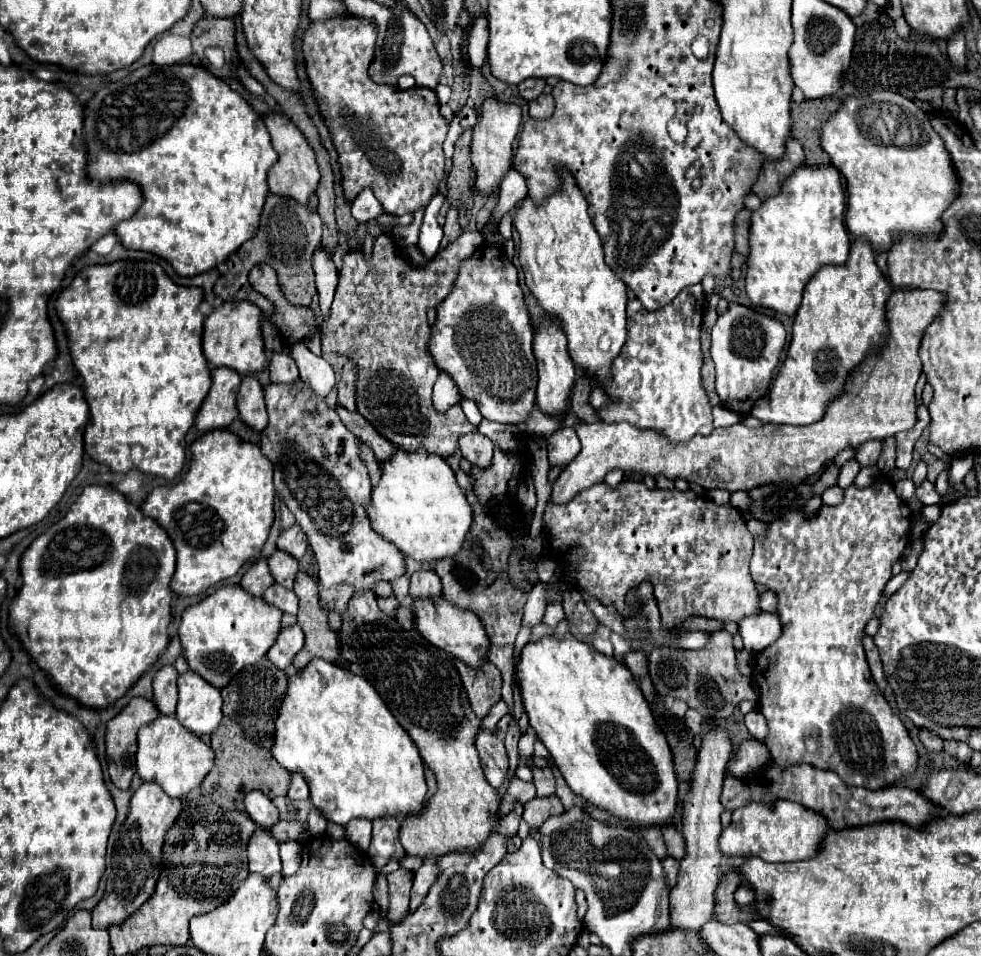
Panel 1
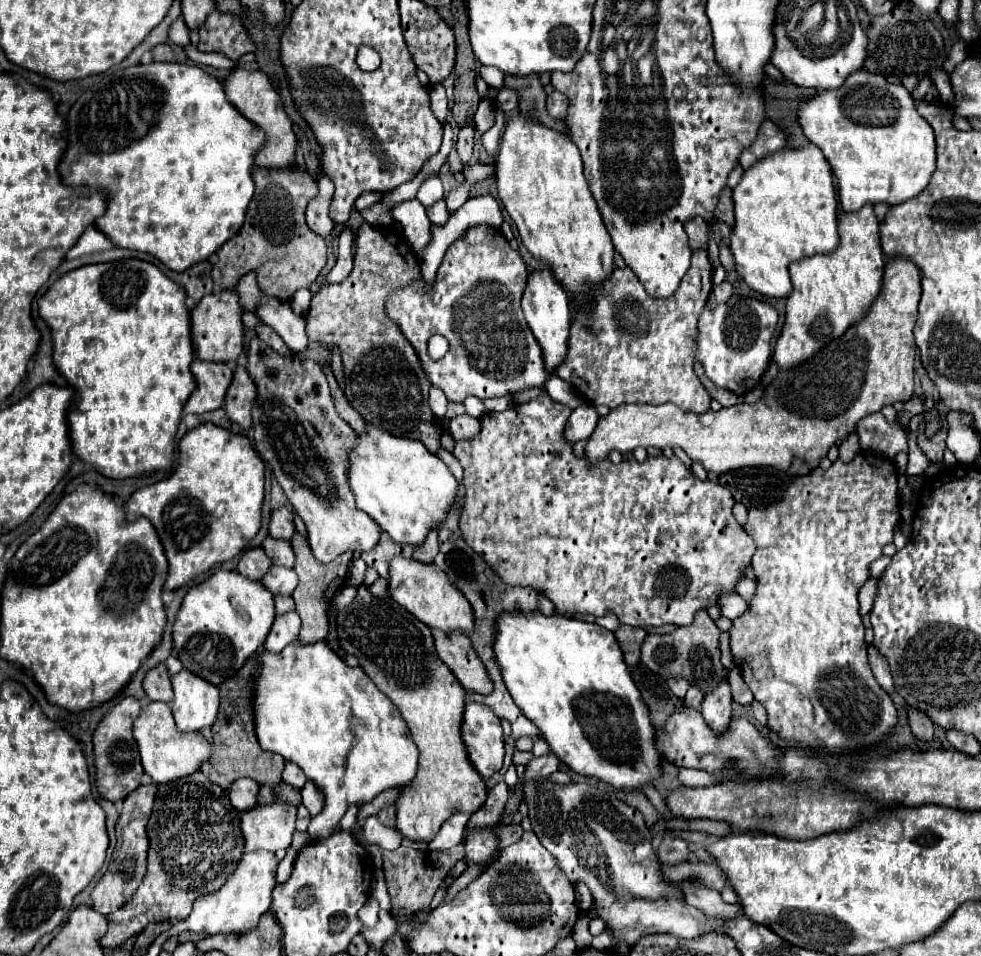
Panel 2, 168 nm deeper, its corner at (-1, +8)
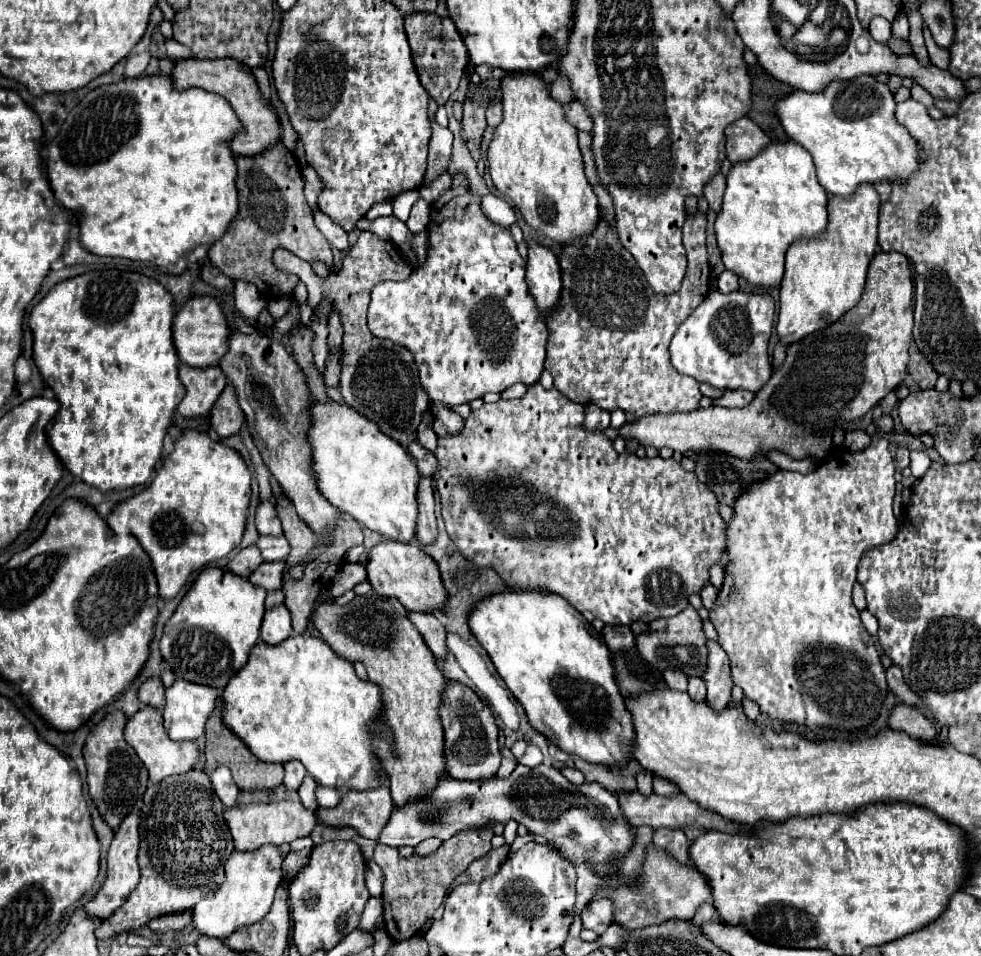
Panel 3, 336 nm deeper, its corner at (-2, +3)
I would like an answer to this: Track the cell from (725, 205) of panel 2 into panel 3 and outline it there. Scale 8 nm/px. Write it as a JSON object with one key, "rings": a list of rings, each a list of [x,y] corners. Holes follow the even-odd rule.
{"rings":[[[721,174],[721,176],[715,176],[715,180],[711,180],[711,184],[707,184],[707,188],[705,188],[705,198],[713,212],[721,210],[723,194],[725,194],[725,176]]]}

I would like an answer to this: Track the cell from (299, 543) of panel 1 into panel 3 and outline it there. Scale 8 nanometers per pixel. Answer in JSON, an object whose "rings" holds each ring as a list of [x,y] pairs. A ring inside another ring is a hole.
{"rings":[[[261,502],[255,514],[255,524],[259,534],[263,536],[283,536],[281,520],[277,516],[277,508],[273,502]]]}

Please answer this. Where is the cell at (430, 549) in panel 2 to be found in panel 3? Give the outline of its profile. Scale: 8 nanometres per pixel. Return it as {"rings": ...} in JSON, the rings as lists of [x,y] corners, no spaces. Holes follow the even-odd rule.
{"rings":[[[421,476],[419,484],[419,520],[417,520],[417,540],[421,546],[431,546],[437,540],[437,522],[433,514],[433,486],[431,480]]]}

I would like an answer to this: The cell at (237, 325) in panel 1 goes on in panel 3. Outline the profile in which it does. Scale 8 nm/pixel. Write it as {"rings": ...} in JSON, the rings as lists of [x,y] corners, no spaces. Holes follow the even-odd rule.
{"rings":[[[193,296],[173,320],[173,340],[179,360],[195,368],[207,368],[211,364],[219,364],[227,354],[229,336],[231,336],[229,324],[225,320],[221,306],[213,296]]]}

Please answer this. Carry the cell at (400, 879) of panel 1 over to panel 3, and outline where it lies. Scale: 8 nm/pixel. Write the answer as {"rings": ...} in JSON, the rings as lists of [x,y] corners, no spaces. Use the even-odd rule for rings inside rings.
{"rings":[[[491,826],[467,828],[465,832],[459,832],[457,836],[445,840],[435,854],[423,858],[417,854],[413,854],[411,858],[403,858],[399,856],[397,848],[377,844],[373,860],[381,866],[385,874],[381,898],[383,898],[383,920],[387,934],[395,940],[405,940],[417,934],[433,918],[433,912],[441,906],[455,876],[459,876],[473,860],[485,856],[491,850],[491,838],[493,838]]]}

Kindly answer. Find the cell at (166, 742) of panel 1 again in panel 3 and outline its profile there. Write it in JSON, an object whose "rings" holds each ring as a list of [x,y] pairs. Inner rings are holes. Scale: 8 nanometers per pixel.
{"rings":[[[143,706],[141,710],[137,710],[125,726],[125,738],[127,742],[135,748],[137,756],[141,758],[141,762],[145,764],[147,772],[149,772],[149,782],[159,784],[161,780],[165,780],[171,774],[183,774],[193,770],[197,758],[199,758],[199,746],[195,742],[173,742],[165,728],[163,728],[163,714],[157,708],[151,706]]]}

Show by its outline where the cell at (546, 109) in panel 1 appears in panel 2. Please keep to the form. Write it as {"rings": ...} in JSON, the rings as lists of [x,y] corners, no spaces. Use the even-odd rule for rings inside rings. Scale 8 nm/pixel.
{"rings":[[[554,91],[554,93],[548,97],[546,107],[548,107],[548,113],[550,113],[552,117],[564,119],[564,117],[566,117],[566,111],[568,111],[568,99],[566,99],[566,95]]]}

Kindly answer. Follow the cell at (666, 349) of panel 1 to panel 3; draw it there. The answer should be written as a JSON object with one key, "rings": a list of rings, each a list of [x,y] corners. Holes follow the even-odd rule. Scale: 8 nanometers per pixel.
{"rings":[[[699,212],[697,216],[689,216],[685,226],[683,226],[683,244],[685,244],[685,250],[687,250],[687,274],[683,278],[683,286],[679,288],[679,292],[671,294],[671,296],[655,296],[655,292],[651,290],[651,286],[647,284],[641,268],[635,264],[633,256],[623,248],[623,244],[619,242],[617,238],[617,232],[615,232],[615,226],[609,226],[605,224],[603,220],[599,222],[599,232],[595,232],[595,236],[591,236],[591,240],[577,240],[575,244],[565,244],[563,250],[561,250],[561,256],[559,256],[559,264],[561,264],[561,274],[563,274],[563,294],[561,294],[561,302],[559,306],[555,308],[555,312],[549,316],[549,322],[547,322],[547,328],[549,328],[549,342],[547,342],[547,360],[545,360],[545,370],[553,376],[555,380],[555,388],[559,392],[563,392],[569,400],[575,400],[575,402],[581,402],[581,404],[595,404],[603,410],[625,410],[625,412],[631,412],[635,414],[637,418],[639,416],[647,416],[647,414],[653,414],[653,412],[689,412],[689,410],[695,410],[699,408],[699,400],[703,398],[703,394],[699,392],[699,382],[691,376],[685,376],[685,374],[679,374],[675,372],[675,368],[671,366],[669,362],[669,342],[675,334],[675,330],[679,328],[679,324],[683,324],[683,320],[687,320],[691,316],[691,312],[703,302],[703,298],[707,296],[709,292],[709,264],[707,264],[707,248],[705,248],[705,226],[707,226],[707,218]]]}

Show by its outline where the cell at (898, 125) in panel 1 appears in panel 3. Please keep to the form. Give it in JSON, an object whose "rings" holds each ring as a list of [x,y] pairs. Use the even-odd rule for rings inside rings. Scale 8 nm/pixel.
{"rings":[[[857,76],[853,80],[829,84],[829,88],[819,94],[795,90],[791,96],[777,104],[777,114],[785,132],[813,156],[817,178],[823,188],[833,196],[851,198],[861,184],[875,186],[887,182],[891,186],[907,186],[909,178],[913,178],[925,164],[925,160],[921,158],[921,144],[909,134],[907,128],[897,122],[895,106],[897,102],[887,84],[879,82],[873,76]]]}

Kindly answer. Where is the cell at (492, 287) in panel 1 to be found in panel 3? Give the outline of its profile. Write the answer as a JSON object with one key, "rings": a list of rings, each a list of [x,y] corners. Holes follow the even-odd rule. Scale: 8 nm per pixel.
{"rings":[[[453,178],[453,186],[449,192],[445,192],[433,206],[431,206],[431,224],[427,226],[429,230],[429,256],[427,262],[421,268],[415,268],[413,274],[403,280],[403,282],[383,282],[377,284],[371,292],[371,304],[369,304],[369,330],[373,336],[377,338],[385,338],[391,340],[395,344],[405,346],[407,350],[411,350],[415,364],[419,368],[419,376],[421,376],[421,384],[425,388],[425,392],[429,394],[429,398],[433,402],[441,402],[445,406],[459,406],[459,404],[469,404],[475,398],[483,398],[487,392],[503,392],[505,388],[523,382],[525,386],[531,386],[535,382],[539,382],[543,370],[545,370],[545,346],[547,346],[547,326],[545,322],[539,318],[537,310],[535,310],[535,302],[527,290],[525,284],[525,260],[519,256],[517,252],[517,244],[511,238],[509,228],[499,228],[497,224],[491,224],[491,220],[487,220],[483,216],[483,212],[479,212],[479,196],[473,196],[467,192],[465,180],[463,178]]]}

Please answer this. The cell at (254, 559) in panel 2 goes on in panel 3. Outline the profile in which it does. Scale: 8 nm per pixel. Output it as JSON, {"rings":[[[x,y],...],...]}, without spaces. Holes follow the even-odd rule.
{"rings":[[[247,546],[227,564],[227,570],[237,574],[237,576],[247,578],[251,572],[255,572],[255,568],[259,568],[259,564],[263,564],[263,556],[261,556],[259,548],[257,546]]]}

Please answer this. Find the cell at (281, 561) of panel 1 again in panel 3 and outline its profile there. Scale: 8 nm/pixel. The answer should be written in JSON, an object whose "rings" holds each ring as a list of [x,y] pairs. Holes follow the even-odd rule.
{"rings":[[[261,536],[257,540],[257,548],[261,550],[263,558],[267,562],[275,562],[275,560],[287,560],[289,556],[289,544],[287,544],[287,538],[285,536]]]}

